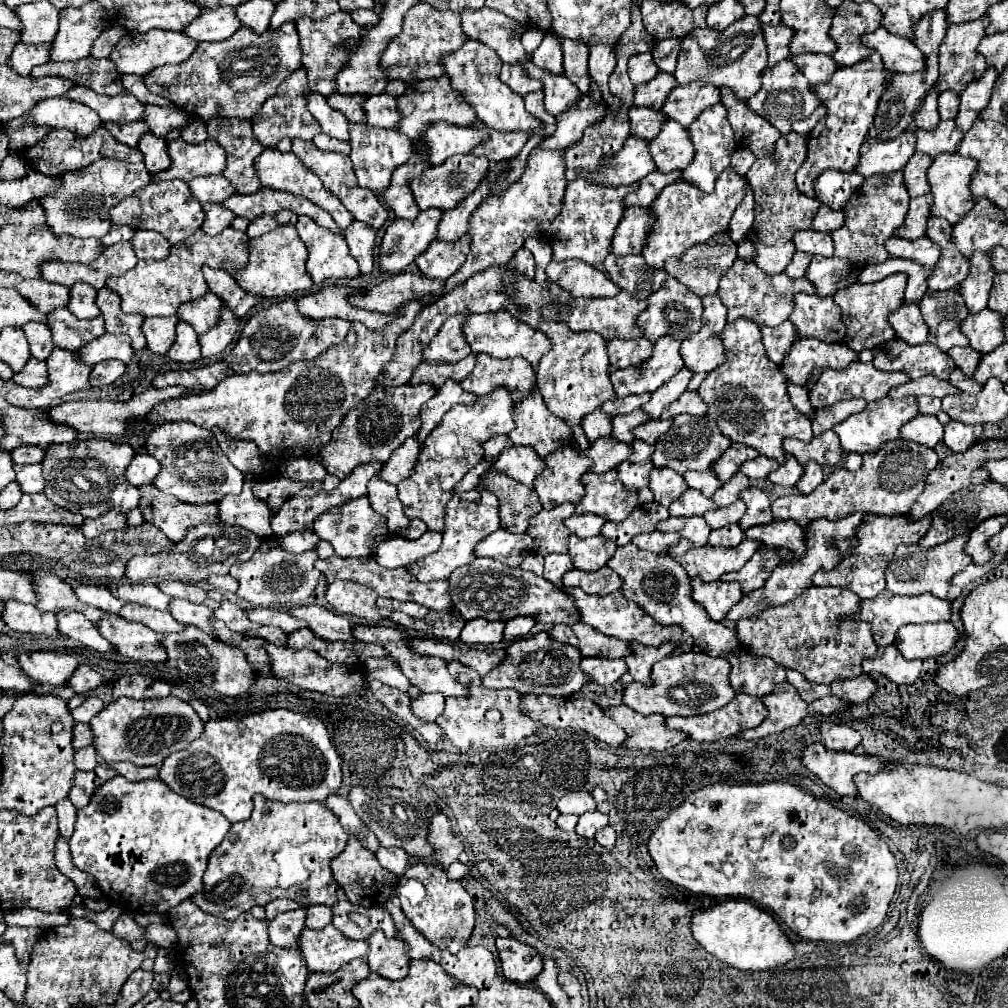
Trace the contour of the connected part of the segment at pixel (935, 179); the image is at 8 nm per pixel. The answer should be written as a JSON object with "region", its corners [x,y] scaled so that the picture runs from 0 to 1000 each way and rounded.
{"region":[[[936,152],[926,158],[926,164],[920,170],[924,191],[928,195],[924,213],[951,221],[951,217],[955,217],[965,207],[967,201],[961,182],[967,168],[967,158],[953,156],[949,152]]]}

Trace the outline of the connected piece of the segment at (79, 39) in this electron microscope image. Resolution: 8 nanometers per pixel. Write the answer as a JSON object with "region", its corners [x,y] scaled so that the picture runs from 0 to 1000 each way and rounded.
{"region":[[[90,1],[82,7],[66,7],[61,11],[59,33],[53,41],[51,61],[76,61],[88,57],[94,39],[108,27],[106,11]]]}

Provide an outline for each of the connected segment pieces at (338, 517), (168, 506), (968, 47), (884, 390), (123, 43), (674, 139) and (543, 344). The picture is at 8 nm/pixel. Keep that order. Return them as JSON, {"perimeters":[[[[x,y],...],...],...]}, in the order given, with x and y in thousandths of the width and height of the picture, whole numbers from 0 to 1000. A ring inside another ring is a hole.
{"perimeters":[[[[356,493],[352,497],[344,497],[336,503],[330,503],[326,507],[322,507],[320,511],[316,511],[316,515],[313,515],[311,527],[320,535],[326,537],[330,547],[338,553],[364,553],[370,551],[372,543],[386,533],[386,523],[384,523],[384,515],[380,515],[380,511],[374,511],[368,505],[368,499],[364,493]]],[[[154,481],[138,485],[142,489],[138,505],[142,507],[144,517],[158,523],[168,535],[174,535],[174,539],[178,539],[186,531],[186,525],[189,523],[201,519],[217,519],[215,499],[205,501],[180,499],[178,495],[160,489]]],[[[971,17],[963,23],[941,25],[939,35],[938,35],[938,39],[934,43],[934,49],[932,49],[932,78],[928,82],[928,88],[932,92],[939,90],[939,88],[955,92],[955,86],[959,86],[959,82],[971,78],[971,74],[975,74],[975,70],[979,68],[979,63],[977,63],[977,57],[969,51],[969,45],[977,37],[977,27],[979,25],[981,25],[979,17]]],[[[848,358],[844,360],[844,364],[838,364],[836,368],[816,368],[814,374],[811,376],[811,380],[807,382],[807,386],[803,388],[803,396],[805,396],[805,402],[807,404],[822,404],[830,398],[836,398],[836,396],[858,396],[858,398],[870,398],[870,396],[876,396],[880,394],[880,390],[894,382],[894,380],[900,380],[902,378],[902,372],[896,372],[896,370],[880,370],[880,368],[872,368],[868,366],[864,360],[854,360],[854,358]]],[[[150,29],[146,33],[126,33],[116,45],[114,49],[110,51],[110,61],[114,63],[116,70],[120,74],[146,74],[150,72],[152,68],[160,66],[160,64],[176,64],[176,63],[182,63],[189,57],[189,53],[195,49],[195,41],[186,37],[184,33],[176,33],[176,31],[162,31],[162,29]]],[[[666,118],[660,120],[656,126],[656,134],[646,140],[646,154],[656,172],[664,172],[670,168],[678,170],[689,156],[684,130]]],[[[495,309],[495,311],[475,311],[475,313],[467,313],[463,316],[463,320],[459,322],[459,330],[463,340],[467,342],[469,350],[483,350],[487,354],[495,354],[495,356],[505,356],[505,354],[519,354],[525,360],[529,360],[533,364],[535,356],[547,346],[547,336],[539,330],[529,326],[527,322],[523,322],[521,318],[509,314],[503,309]]]]}

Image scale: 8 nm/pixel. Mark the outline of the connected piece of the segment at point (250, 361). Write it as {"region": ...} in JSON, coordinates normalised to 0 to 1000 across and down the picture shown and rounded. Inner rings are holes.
{"region":[[[285,295],[283,299],[269,303],[267,307],[255,309],[247,320],[243,322],[235,342],[229,346],[229,350],[221,356],[223,360],[229,360],[235,370],[267,370],[267,368],[279,368],[287,364],[293,358],[309,358],[316,354],[326,344],[340,340],[340,336],[346,330],[348,320],[340,316],[307,316],[297,311],[295,299],[291,295]]]}

